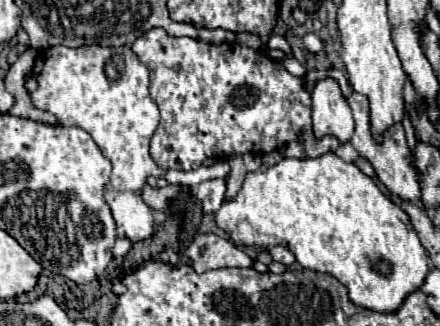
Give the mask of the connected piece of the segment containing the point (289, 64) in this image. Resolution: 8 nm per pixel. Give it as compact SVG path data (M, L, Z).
M287 57L283 62L282 65L285 69L290 72L291 74L299 77L305 76L307 70L306 68L294 57Z

